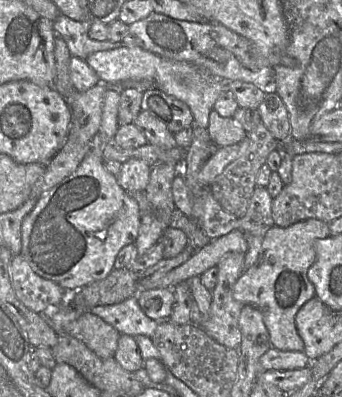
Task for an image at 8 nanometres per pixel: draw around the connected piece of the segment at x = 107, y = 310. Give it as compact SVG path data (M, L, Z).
M137 295L113 305L102 305L90 308L90 312L112 325L120 335L144 335L151 337L158 321L149 318L141 309Z

